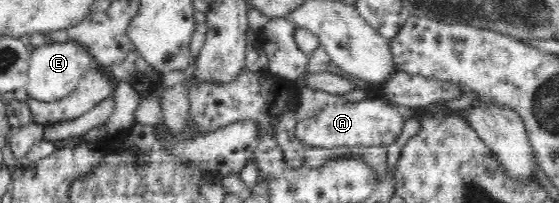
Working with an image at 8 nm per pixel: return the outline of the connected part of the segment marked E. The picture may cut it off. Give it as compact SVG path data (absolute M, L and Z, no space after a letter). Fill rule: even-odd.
M73 40L62 42L46 41L45 45L30 52L28 85L25 87L29 97L43 102L54 102L76 87L83 74L93 66L94 59L87 48Z

